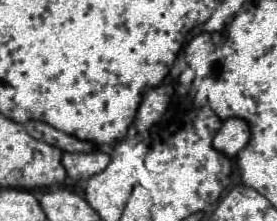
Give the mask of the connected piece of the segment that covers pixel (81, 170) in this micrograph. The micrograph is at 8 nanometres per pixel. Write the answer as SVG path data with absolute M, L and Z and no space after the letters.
M92 151L92 153L64 153L62 163L66 173L72 179L88 179L94 173L100 173L112 157L104 151Z

